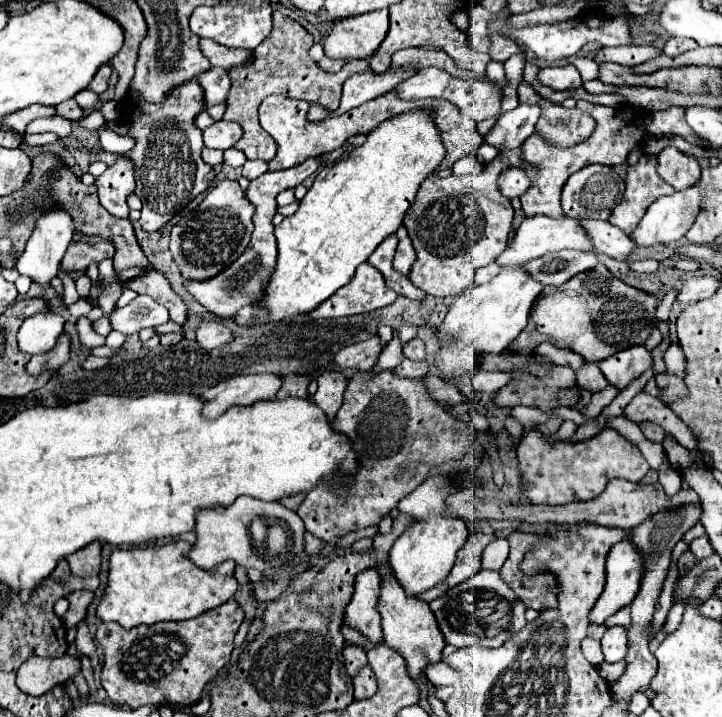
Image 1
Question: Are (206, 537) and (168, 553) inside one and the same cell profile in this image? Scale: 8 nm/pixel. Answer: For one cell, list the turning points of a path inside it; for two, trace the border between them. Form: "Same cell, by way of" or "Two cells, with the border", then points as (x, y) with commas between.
Two cells, with the border (190, 546), (185, 555), (199, 568), (204, 568), (205, 570), (214, 569), (215, 566), (222, 564), (224, 561), (235, 561), (236, 564)

